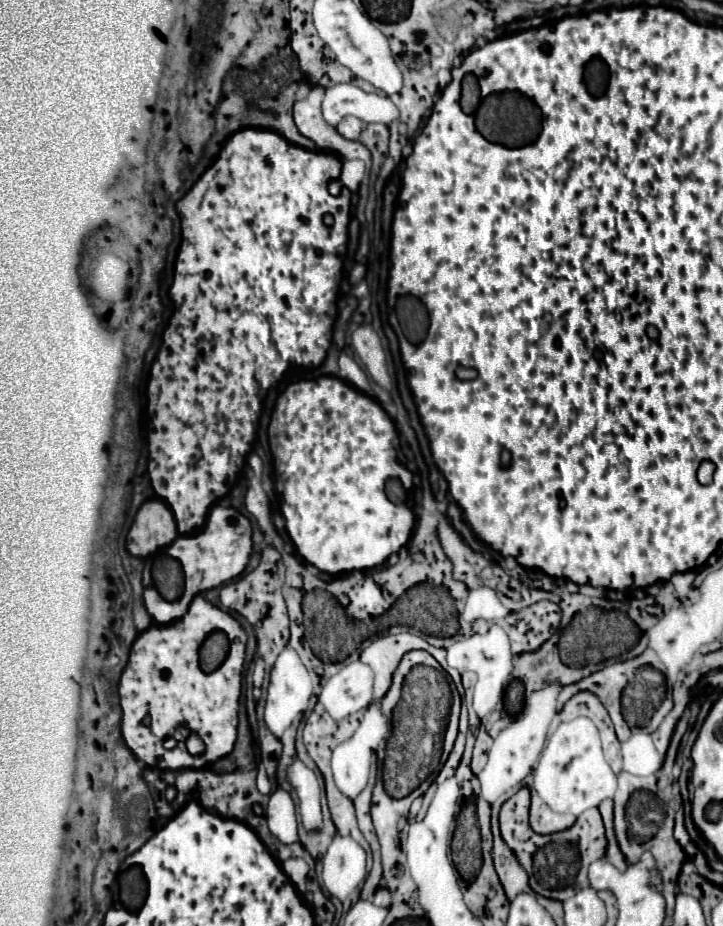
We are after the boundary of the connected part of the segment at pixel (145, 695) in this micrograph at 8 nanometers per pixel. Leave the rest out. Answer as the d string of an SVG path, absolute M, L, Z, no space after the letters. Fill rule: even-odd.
M201 596L193 600L189 612L177 624L163 628L149 626L137 636L119 682L123 708L121 734L137 760L151 768L187 770L213 764L233 750L237 738L245 642L247 636L241 624ZM215 630L229 636L231 650L223 666L216 670L216 675L208 675L199 668L199 648ZM189 732L197 732L203 738L207 746L203 756L191 756L187 752L185 740ZM167 738L173 738L177 746L167 750L163 746Z

